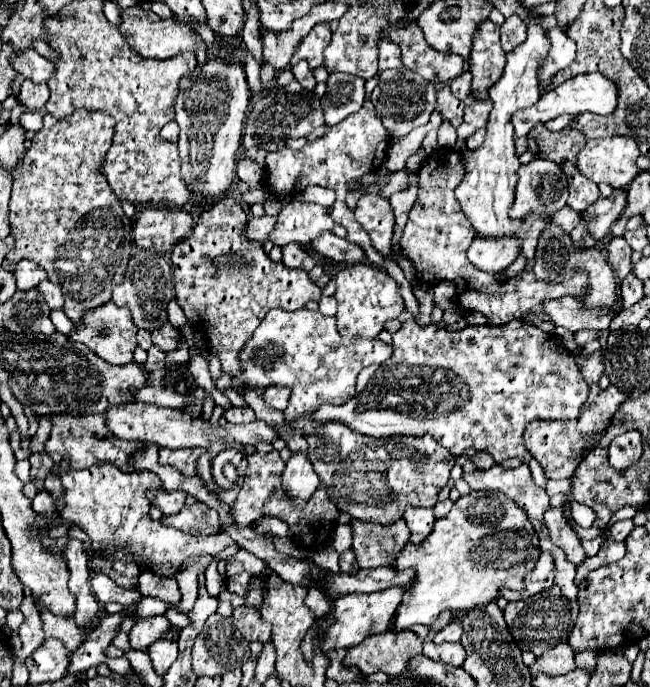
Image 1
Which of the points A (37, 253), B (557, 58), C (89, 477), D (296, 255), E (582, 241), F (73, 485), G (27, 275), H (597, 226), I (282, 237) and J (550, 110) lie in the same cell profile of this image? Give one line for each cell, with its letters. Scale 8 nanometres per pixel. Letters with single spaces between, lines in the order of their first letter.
A
B
C F
D
E
G
H
I
J

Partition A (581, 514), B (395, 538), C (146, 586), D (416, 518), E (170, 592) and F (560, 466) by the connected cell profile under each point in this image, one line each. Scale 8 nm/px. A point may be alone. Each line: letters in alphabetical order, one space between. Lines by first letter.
A
B
C E
D
F

